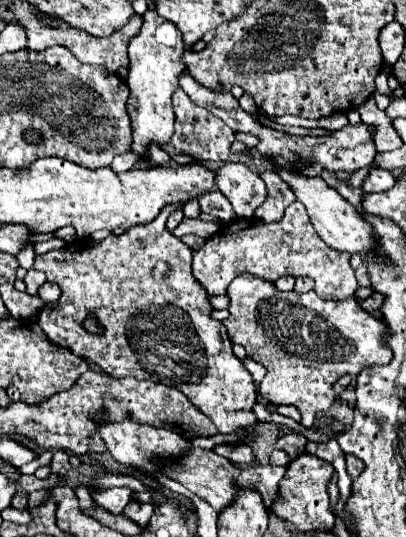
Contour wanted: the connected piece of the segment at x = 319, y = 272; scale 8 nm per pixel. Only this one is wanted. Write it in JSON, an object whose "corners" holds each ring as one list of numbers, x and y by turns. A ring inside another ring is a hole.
{"corners":[[298,201,290,203,284,217,276,223,264,223,260,219,236,219,226,223,194,253,192,273,208,295,224,295,230,281,242,273,254,273,268,281,276,281,282,275,308,275,316,281,316,293,332,301,348,299,358,289,354,269,350,267,350,255,326,247,326,243,318,239,318,233,310,227,306,209]]}

